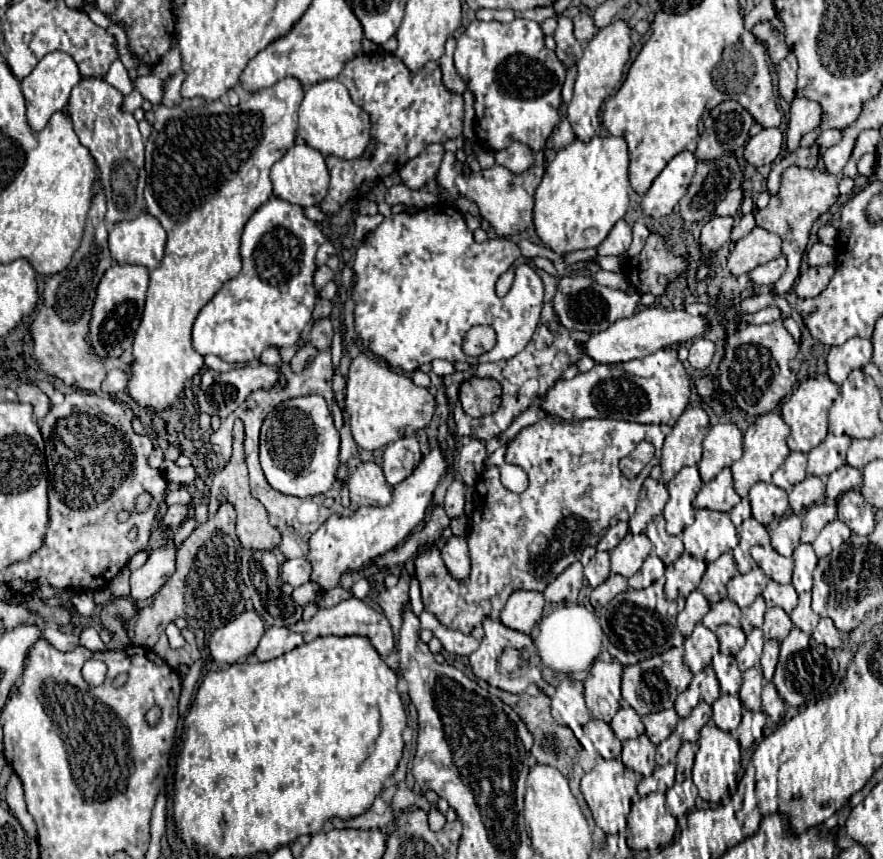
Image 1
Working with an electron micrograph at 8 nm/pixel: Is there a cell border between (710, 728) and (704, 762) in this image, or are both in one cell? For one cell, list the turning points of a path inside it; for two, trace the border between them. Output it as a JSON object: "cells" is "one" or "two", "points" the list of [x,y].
{"cells":"one","points":[[702,762]]}

